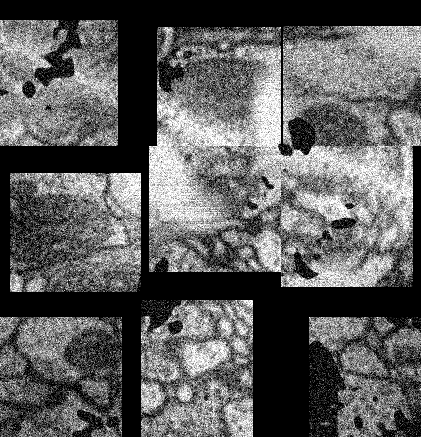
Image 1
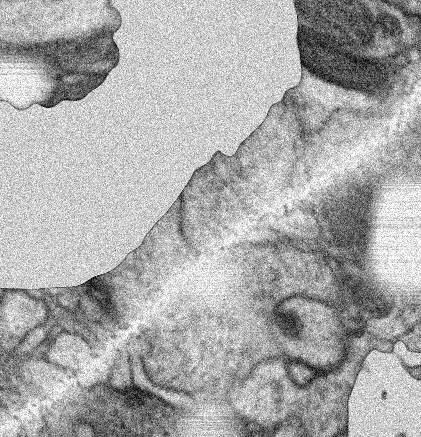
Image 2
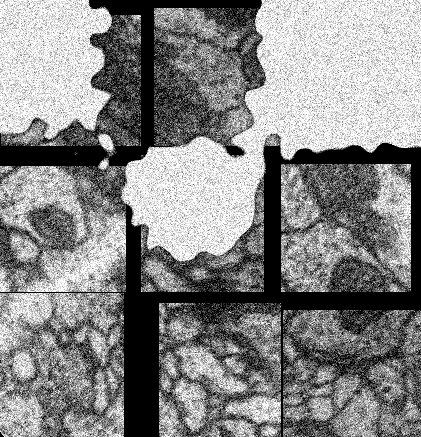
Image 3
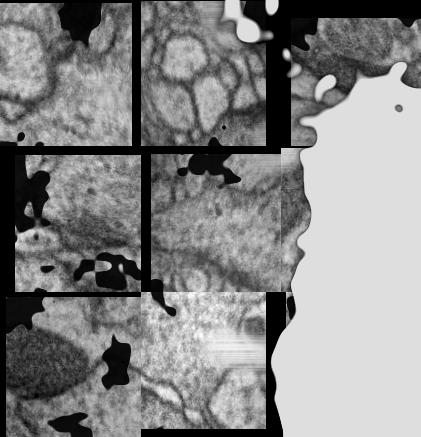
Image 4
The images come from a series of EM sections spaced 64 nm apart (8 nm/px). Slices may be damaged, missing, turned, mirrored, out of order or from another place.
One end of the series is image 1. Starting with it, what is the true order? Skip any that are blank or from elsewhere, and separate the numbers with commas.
1, 3, 2, 4

